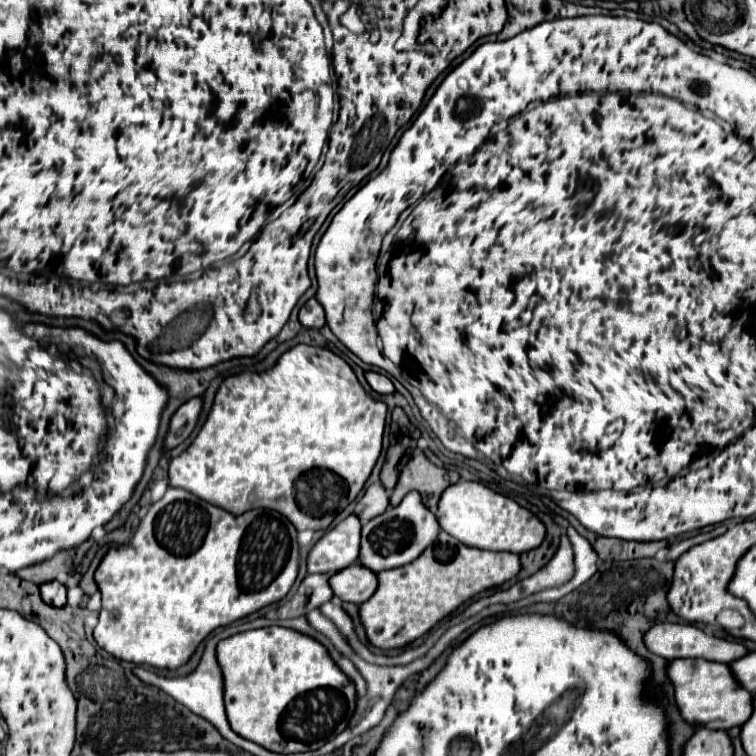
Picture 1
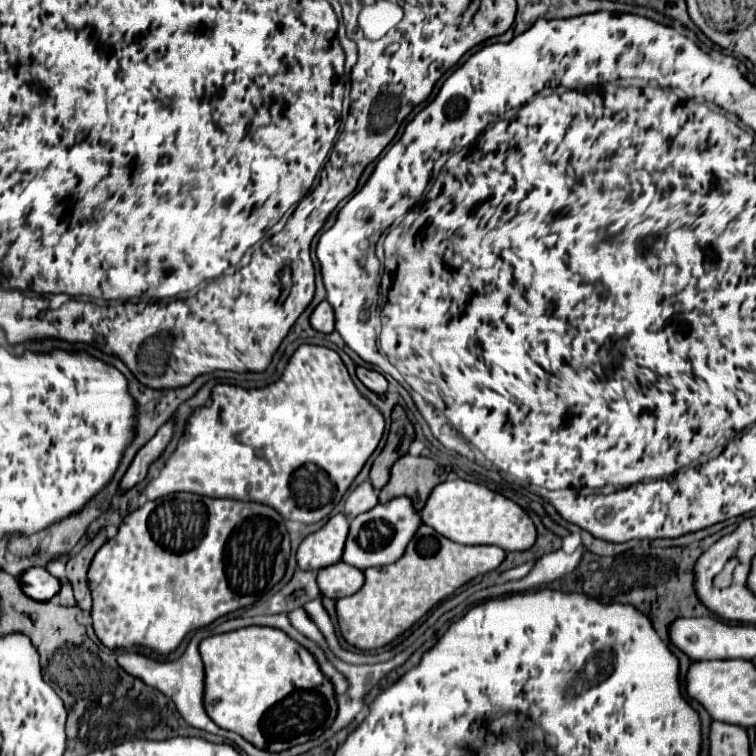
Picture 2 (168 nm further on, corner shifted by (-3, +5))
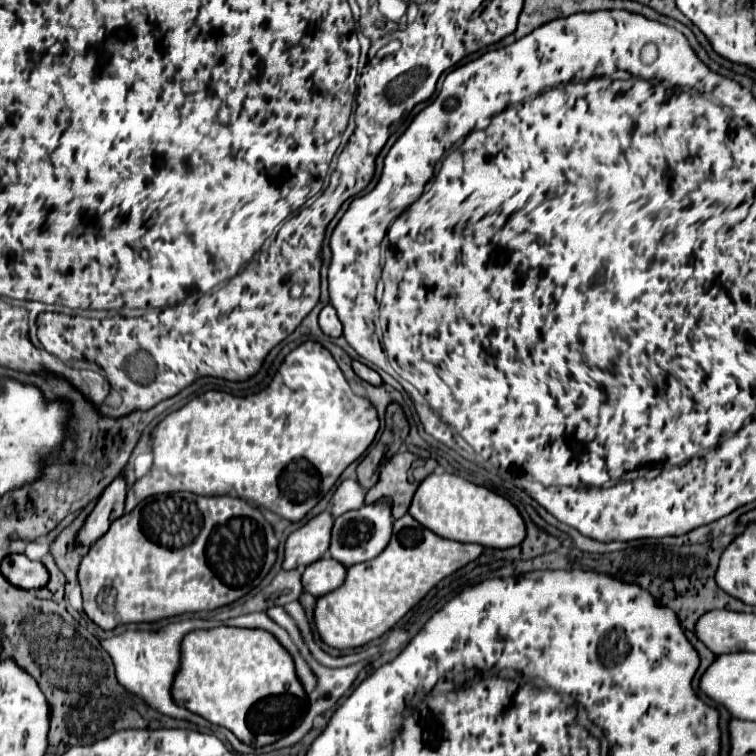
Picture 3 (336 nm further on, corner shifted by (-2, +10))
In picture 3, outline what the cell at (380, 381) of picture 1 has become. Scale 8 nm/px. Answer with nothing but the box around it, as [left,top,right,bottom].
[353,362,383,386]

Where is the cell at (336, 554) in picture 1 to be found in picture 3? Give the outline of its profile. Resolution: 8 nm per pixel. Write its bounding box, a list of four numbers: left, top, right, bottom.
[283,510,333,570]

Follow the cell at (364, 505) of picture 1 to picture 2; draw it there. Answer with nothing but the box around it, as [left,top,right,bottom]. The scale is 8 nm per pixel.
[344,481,378,521]

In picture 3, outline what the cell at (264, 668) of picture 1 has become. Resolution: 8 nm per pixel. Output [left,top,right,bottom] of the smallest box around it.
[171,628,307,748]

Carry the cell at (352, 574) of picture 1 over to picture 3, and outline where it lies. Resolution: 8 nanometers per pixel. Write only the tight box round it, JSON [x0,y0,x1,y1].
[301,556,345,598]

